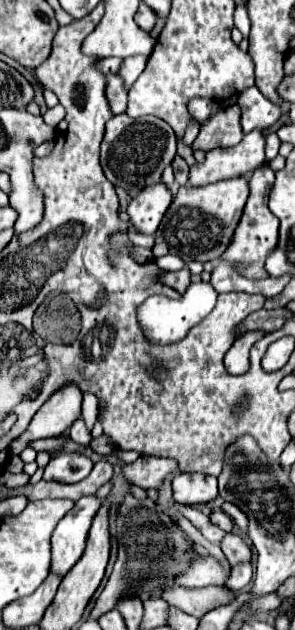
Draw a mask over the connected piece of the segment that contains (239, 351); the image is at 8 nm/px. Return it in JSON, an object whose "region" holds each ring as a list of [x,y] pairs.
{"region":[[[253,330],[253,332],[245,332],[245,336],[237,338],[235,344],[229,348],[229,352],[223,358],[225,370],[229,370],[229,374],[245,374],[250,366],[249,350],[263,336],[265,336],[265,332]]]}

